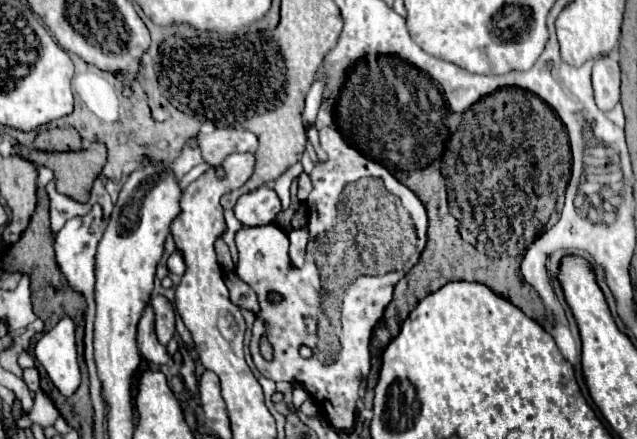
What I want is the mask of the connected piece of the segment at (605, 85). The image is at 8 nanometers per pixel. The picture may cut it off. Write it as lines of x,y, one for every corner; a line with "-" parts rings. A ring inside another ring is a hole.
604,56
594,62
592,84
596,104
604,112
612,110
620,102
620,64
614,56

